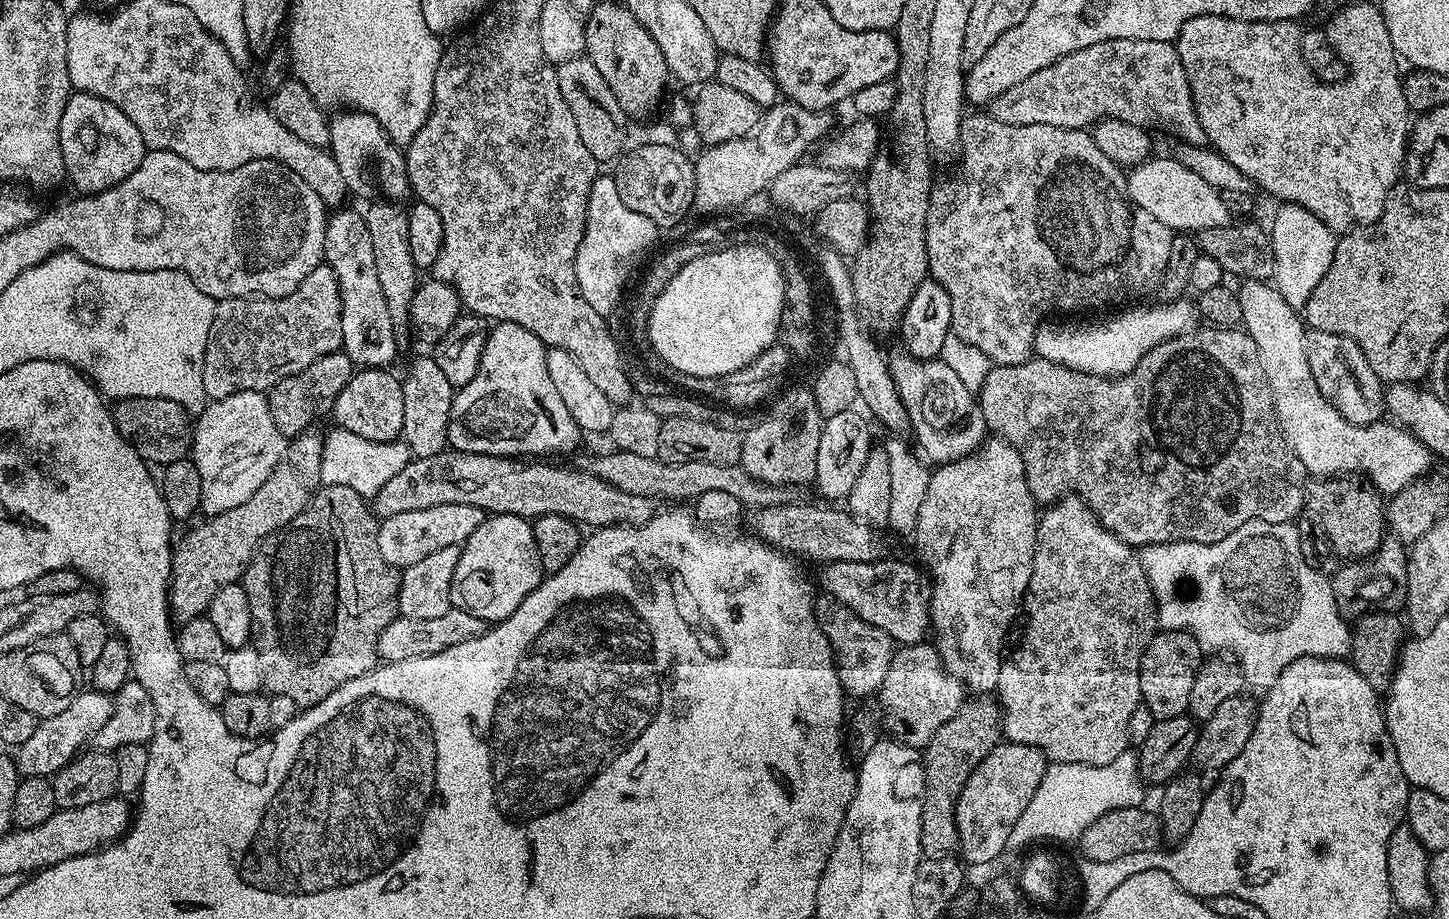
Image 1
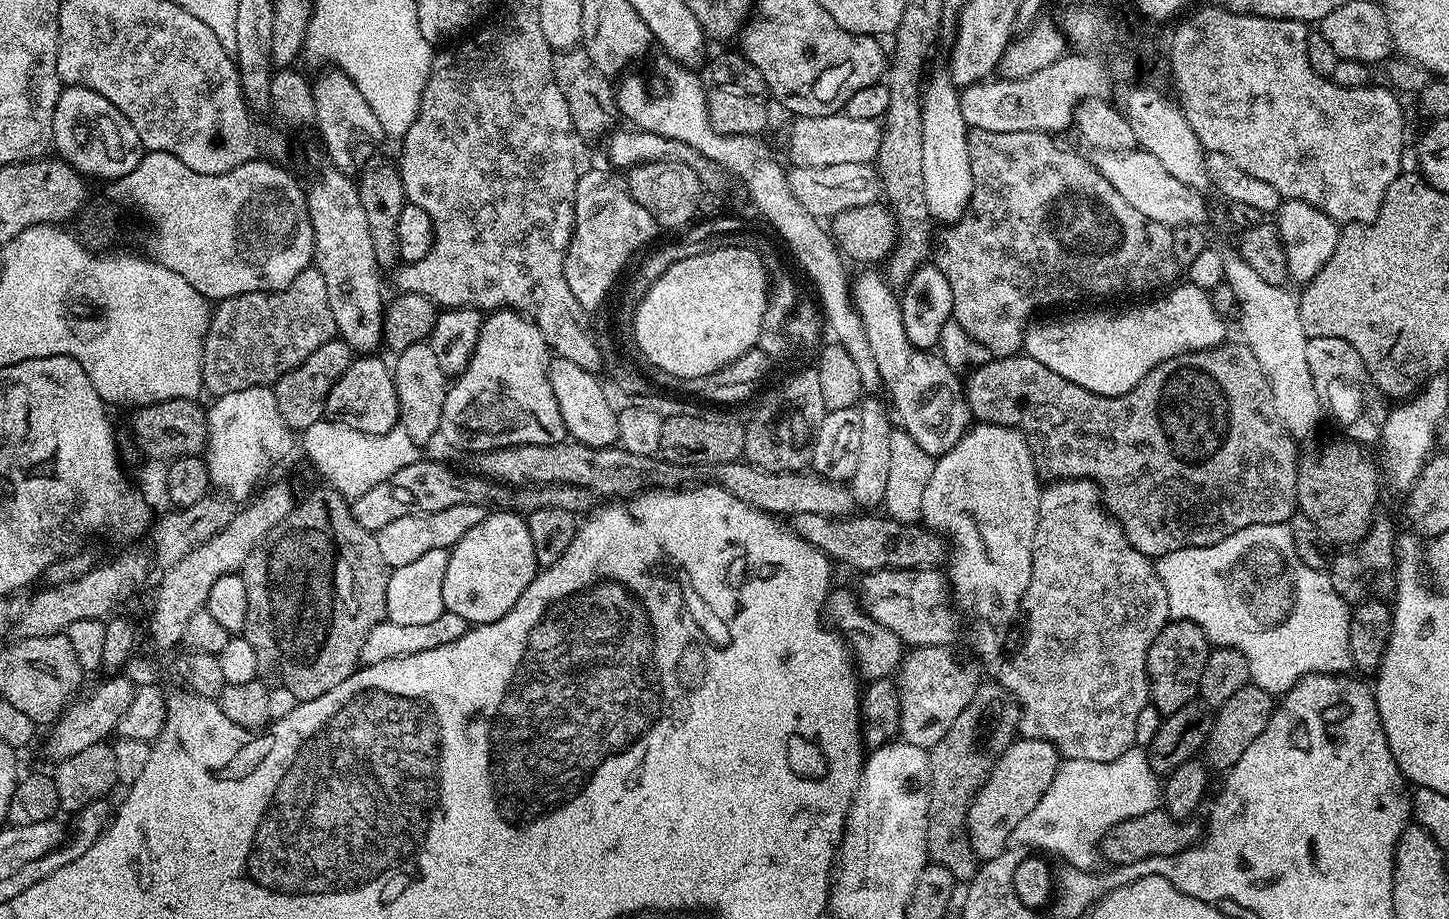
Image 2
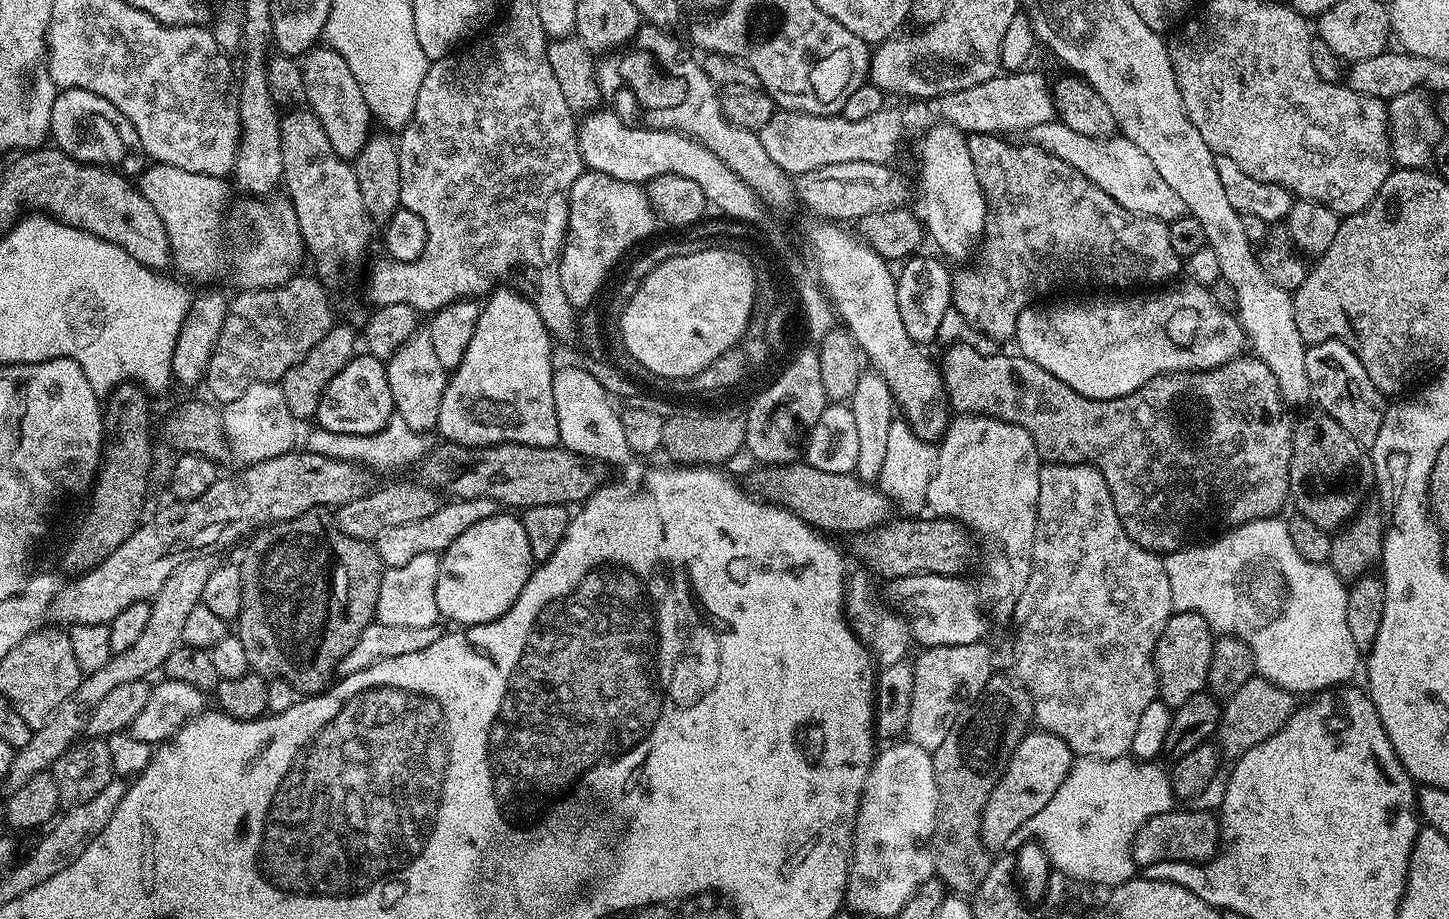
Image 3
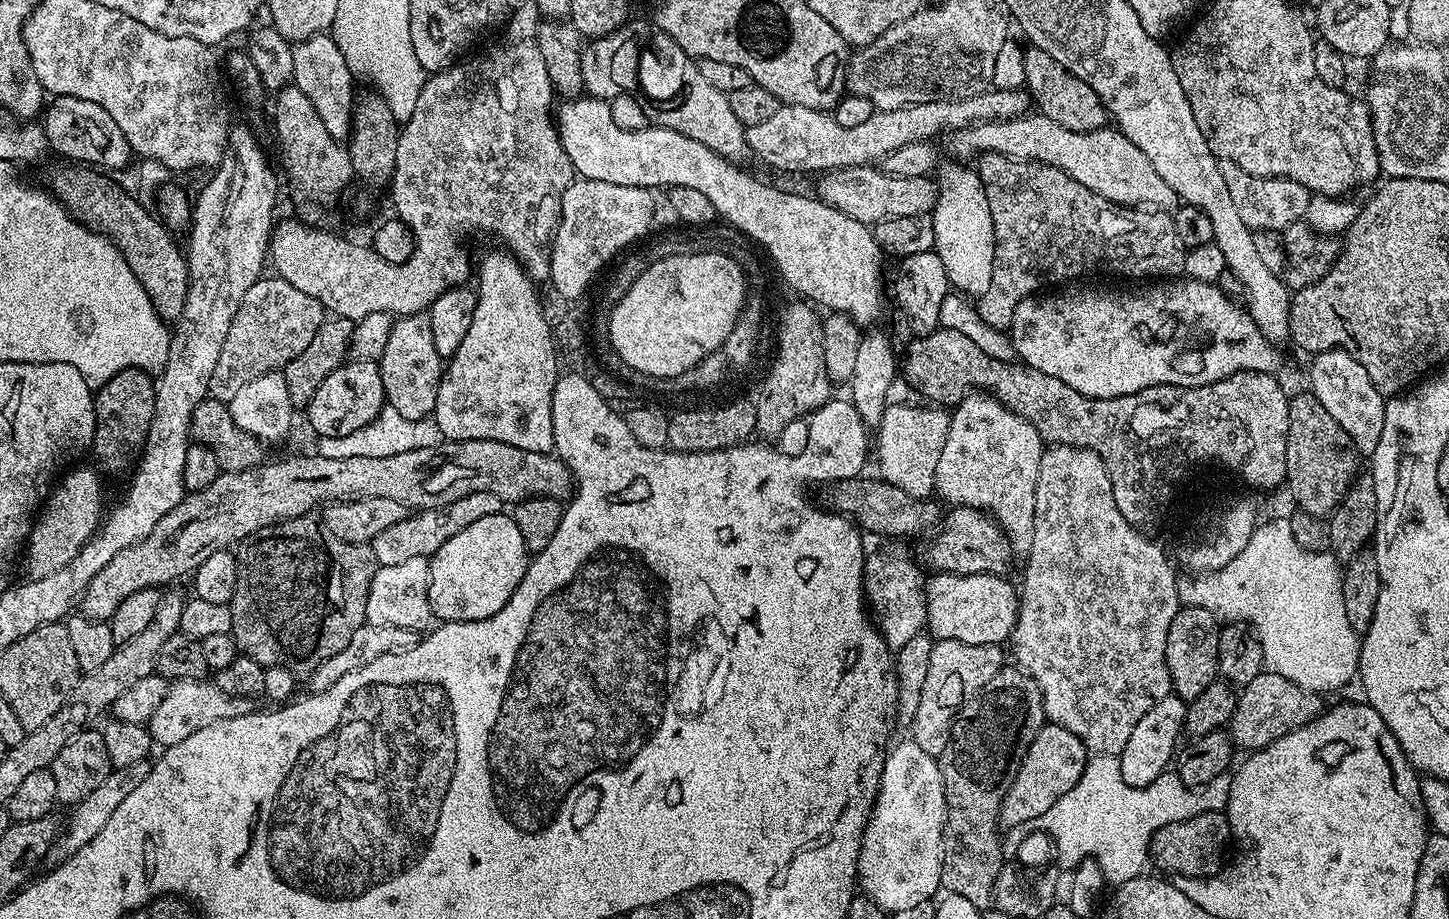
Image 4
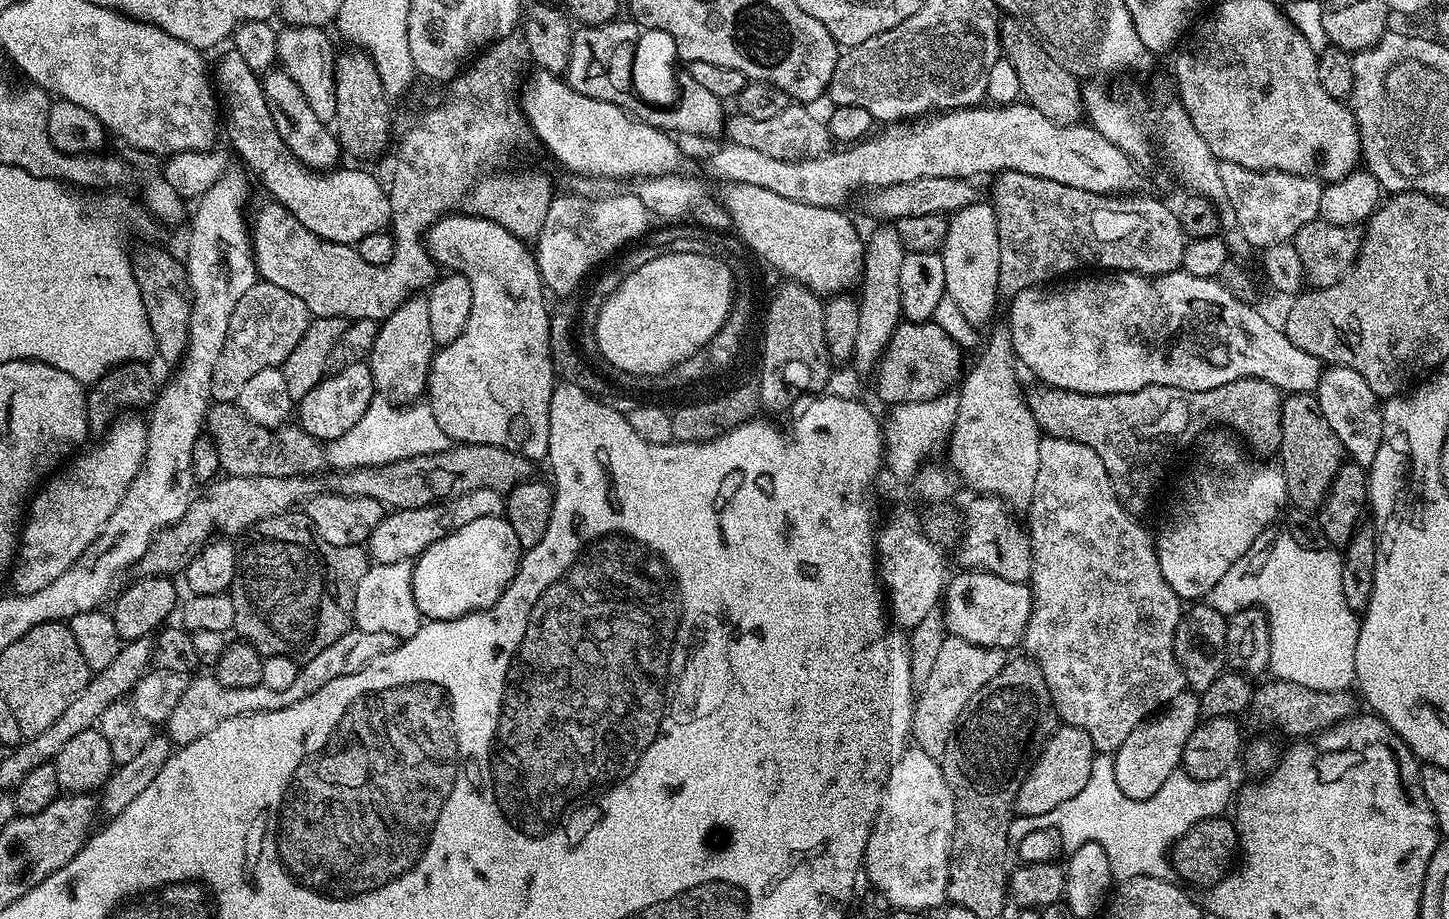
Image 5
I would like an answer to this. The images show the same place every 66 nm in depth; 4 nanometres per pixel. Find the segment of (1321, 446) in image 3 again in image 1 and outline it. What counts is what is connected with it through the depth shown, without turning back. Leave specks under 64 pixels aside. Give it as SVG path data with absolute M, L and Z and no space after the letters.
M1351 475L1320 478L1306 488L1306 508L1322 525L1332 550L1341 561L1351 562L1378 550L1386 535L1385 497L1371 484Z

